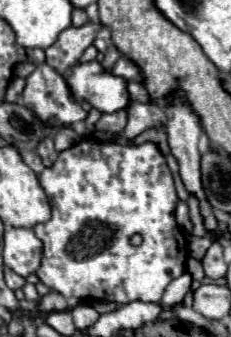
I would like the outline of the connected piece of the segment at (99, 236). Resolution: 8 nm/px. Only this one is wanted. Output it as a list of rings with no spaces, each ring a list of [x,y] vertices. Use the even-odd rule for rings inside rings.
[[[86,139],[86,141],[80,141],[76,145],[72,145],[70,149],[62,151],[58,155],[58,161],[44,169],[40,173],[40,185],[42,189],[46,191],[48,199],[50,199],[50,207],[52,207],[52,219],[48,223],[40,223],[34,227],[36,231],[36,237],[44,243],[44,255],[42,255],[42,265],[40,269],[36,271],[36,275],[40,277],[40,281],[44,285],[48,285],[52,291],[58,291],[62,293],[64,297],[76,297],[76,299],[82,299],[82,301],[112,301],[112,303],[118,303],[118,305],[124,305],[124,303],[130,303],[130,301],[146,301],[146,303],[160,303],[162,299],[162,293],[166,289],[166,285],[180,277],[184,271],[186,271],[186,259],[188,259],[188,243],[186,243],[186,237],[184,233],[180,231],[178,223],[176,223],[176,205],[178,205],[178,195],[176,195],[176,187],[174,187],[174,179],[172,179],[172,173],[166,165],[166,159],[164,155],[160,153],[158,145],[156,143],[142,143],[142,145],[118,145],[114,141],[96,141],[96,139]],[[132,235],[140,235],[142,237],[142,243],[140,245],[132,245],[130,239]]]

